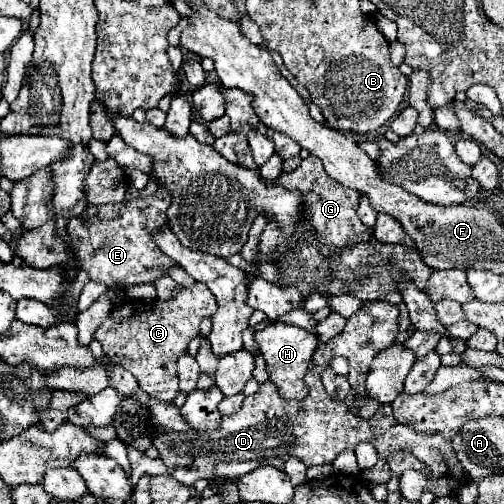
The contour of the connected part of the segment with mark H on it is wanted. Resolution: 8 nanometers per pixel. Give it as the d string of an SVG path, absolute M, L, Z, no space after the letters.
M272 323L266 329L258 331L254 335L260 353L266 359L266 369L270 375L270 381L278 387L280 397L286 399L302 399L306 397L308 389L304 385L304 375L310 367L310 359L314 349L318 347L318 337L316 333L310 333L306 329L300 329L296 325L288 325L288 323Z

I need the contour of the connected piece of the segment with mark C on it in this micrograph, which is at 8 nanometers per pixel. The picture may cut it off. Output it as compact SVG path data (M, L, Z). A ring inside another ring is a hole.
M196 283L190 289L180 287L172 301L126 301L122 309L114 309L108 321L96 329L94 339L102 343L104 353L110 353L110 357L122 357L118 363L138 379L140 387L148 395L162 401L172 401L178 393L176 361L182 353L186 353L190 339L200 333L200 323L212 317L216 309L218 305L210 289L202 283Z

